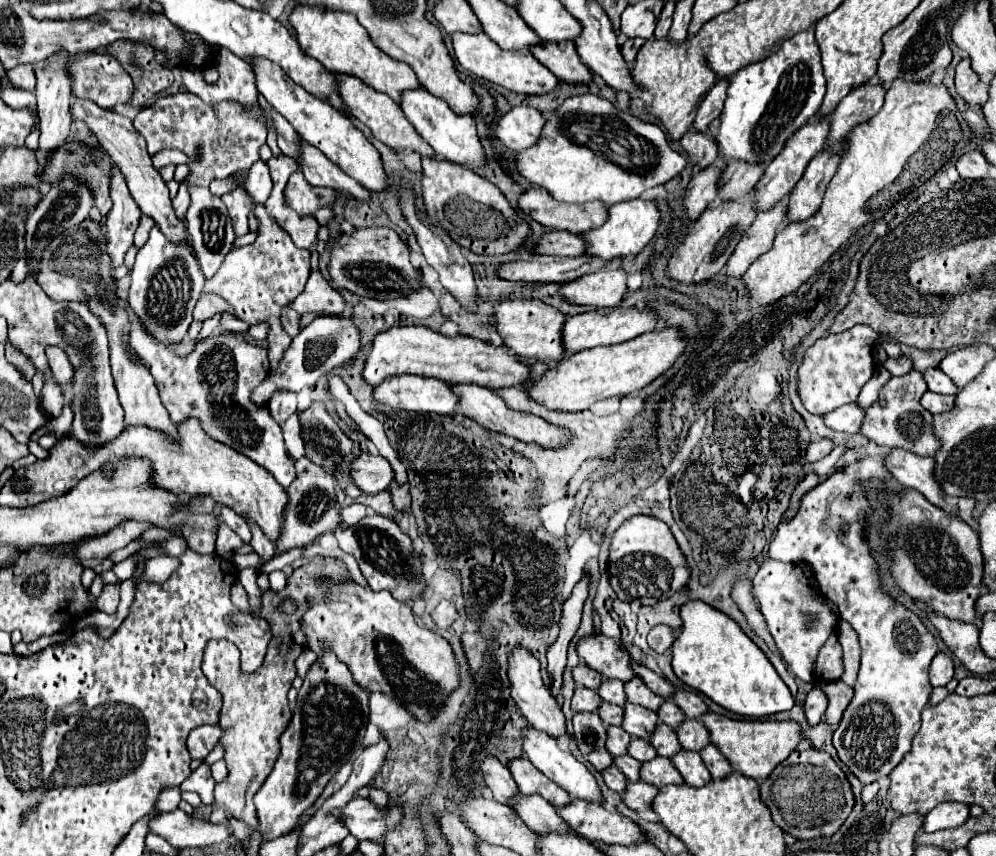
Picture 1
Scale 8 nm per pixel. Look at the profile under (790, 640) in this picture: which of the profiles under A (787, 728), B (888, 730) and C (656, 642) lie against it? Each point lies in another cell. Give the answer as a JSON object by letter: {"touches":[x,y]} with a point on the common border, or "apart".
{"A":"apart","B":{"touches":[821,590]},"C":"apart"}

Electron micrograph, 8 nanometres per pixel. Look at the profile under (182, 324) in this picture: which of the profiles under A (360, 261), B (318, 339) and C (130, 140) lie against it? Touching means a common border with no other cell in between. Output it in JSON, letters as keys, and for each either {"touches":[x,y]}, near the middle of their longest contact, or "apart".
{"A":"apart","B":"apart","C":{"touches":[165,235]}}

